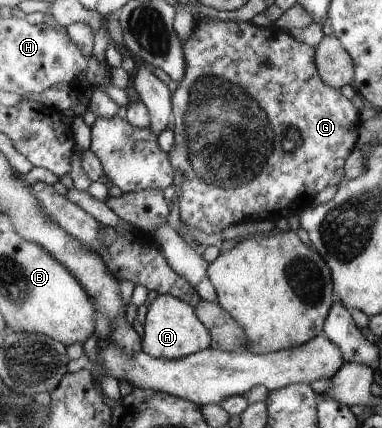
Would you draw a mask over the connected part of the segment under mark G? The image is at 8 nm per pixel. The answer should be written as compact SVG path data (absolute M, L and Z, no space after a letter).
M204 17L195 19L193 31L187 43L182 43L185 55L186 73L179 83L178 89L172 94L172 111L175 127L175 146L169 155L172 167L185 172L185 179L181 185L179 196L180 220L182 223L206 234L218 234L233 224L246 222L276 222L282 218L290 218L303 213L305 207L313 205L314 198L327 187L339 186L345 181L345 161L355 149L359 139L361 119L352 101L346 99L339 89L325 84L316 68L316 49L296 41L291 33L283 32L274 27L265 28L253 22L220 21Z

